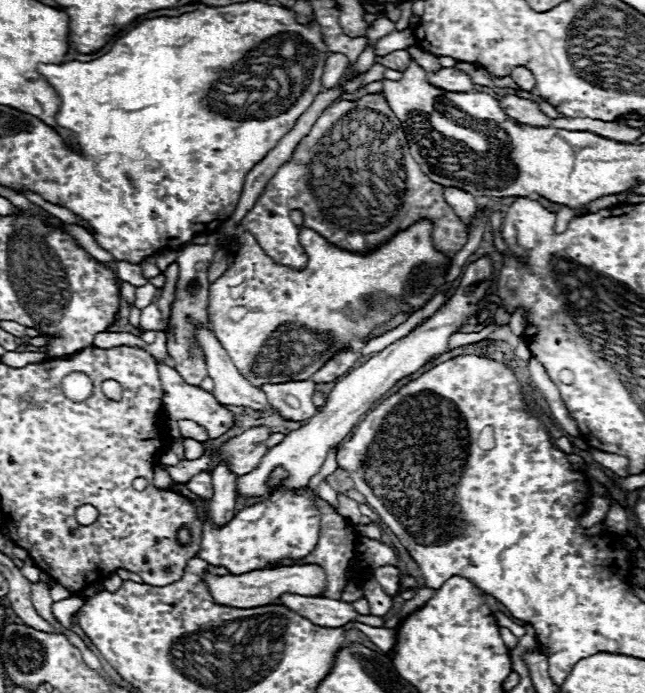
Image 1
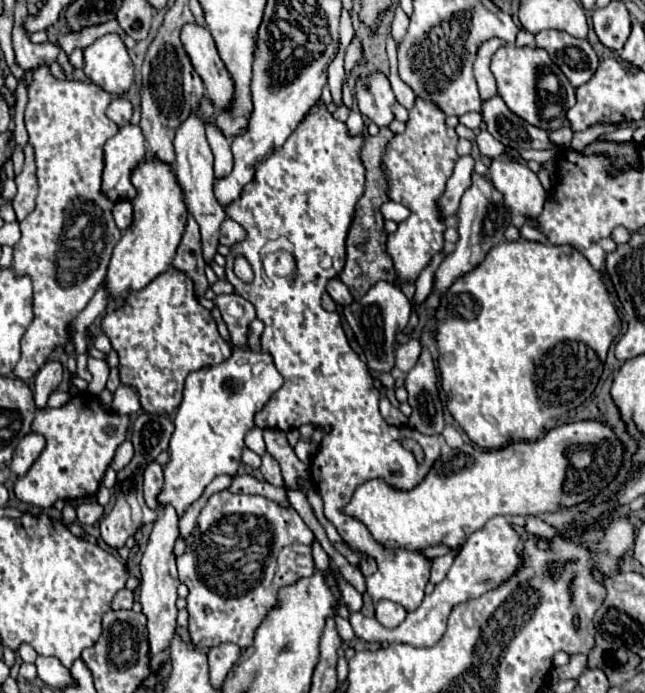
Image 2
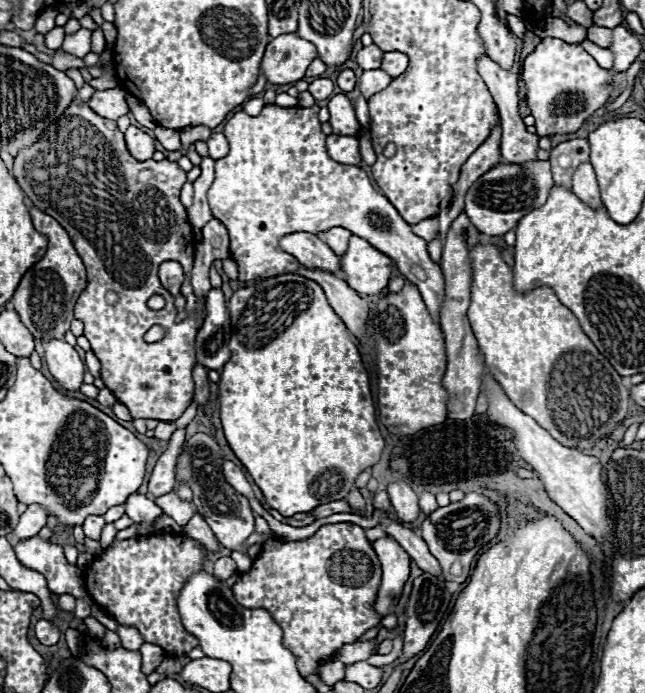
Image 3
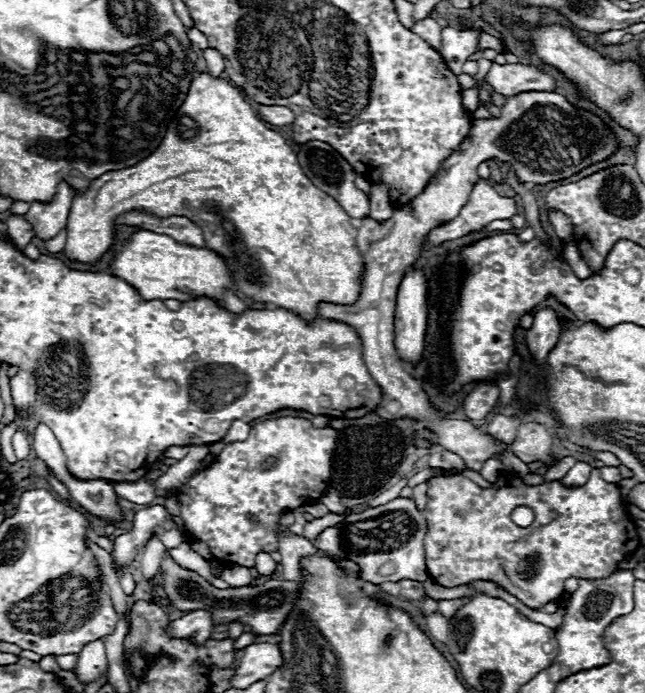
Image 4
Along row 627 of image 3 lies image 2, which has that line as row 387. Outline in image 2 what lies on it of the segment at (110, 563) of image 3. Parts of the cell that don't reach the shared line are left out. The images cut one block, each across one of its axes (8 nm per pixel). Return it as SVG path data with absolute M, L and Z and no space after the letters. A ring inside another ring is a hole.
M174 266L156 276L146 288L130 292L124 298L124 306L102 318L102 332L120 356L120 382L136 388L140 406L148 414L176 410L188 372L222 364L222 360L232 356L232 348L218 334L210 310L198 302L194 282Z

